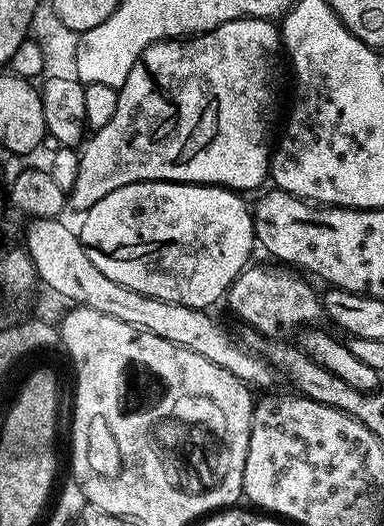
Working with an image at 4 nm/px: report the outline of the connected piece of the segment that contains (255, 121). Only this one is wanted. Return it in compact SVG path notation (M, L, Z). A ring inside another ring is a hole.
M237 18L231 22L222 22L206 33L187 37L185 40L163 40L153 42L147 50L132 64L132 72L124 80L118 90L116 112L112 112L112 120L104 124L104 128L93 131L85 139L78 156L78 175L74 185L68 191L69 209L85 212L93 208L108 192L116 192L116 188L124 188L133 182L193 182L225 186L227 190L247 192L254 190L263 181L267 181L270 172L270 156L272 153L272 134L270 138L270 121L274 118L274 70L278 66L278 54L283 53L282 36L279 27L273 21L264 18Z

